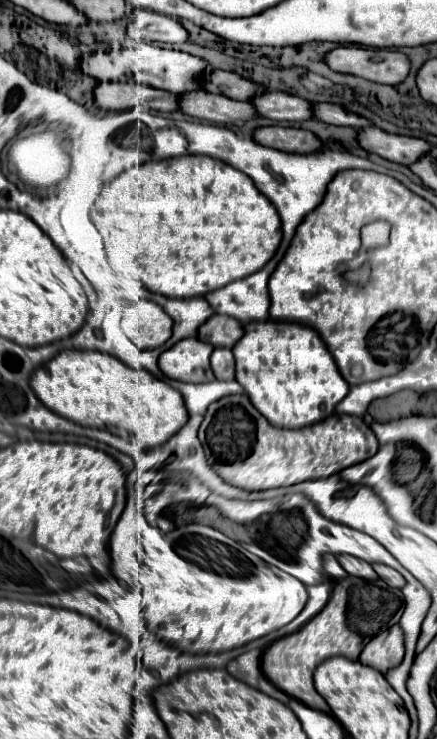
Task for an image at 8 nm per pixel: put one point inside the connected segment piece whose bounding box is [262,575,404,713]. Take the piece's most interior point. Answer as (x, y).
(359, 609)

